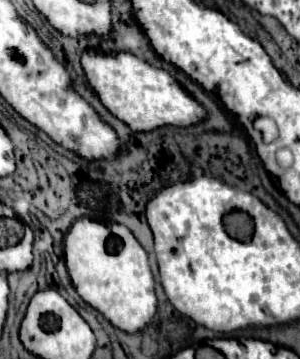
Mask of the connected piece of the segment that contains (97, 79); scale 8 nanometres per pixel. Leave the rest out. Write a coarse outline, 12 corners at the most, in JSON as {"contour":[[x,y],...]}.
{"contour":[[85,51],[95,95],[131,131],[209,117],[165,69]]}

